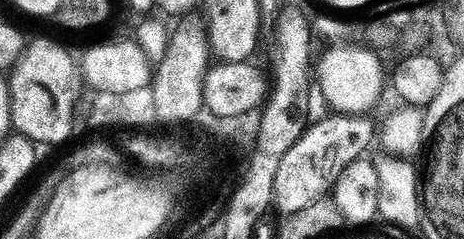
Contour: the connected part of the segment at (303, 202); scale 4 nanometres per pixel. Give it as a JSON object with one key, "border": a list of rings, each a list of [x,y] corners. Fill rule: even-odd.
{"border":[[[336,113],[309,126],[302,140],[286,153],[275,181],[275,208],[289,217],[325,198],[333,188],[339,169],[350,162],[361,160],[367,153],[376,133],[370,129],[353,129],[351,116]]]}

